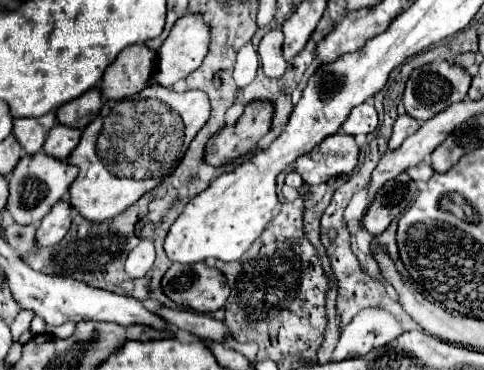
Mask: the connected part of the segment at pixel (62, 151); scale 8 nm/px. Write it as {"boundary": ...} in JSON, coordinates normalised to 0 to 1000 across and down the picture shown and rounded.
{"boundary":[[[114,335],[93,378],[93,395],[89,395],[89,411],[110,422],[110,427],[122,427],[122,432],[138,432],[143,416],[155,405],[155,395],[163,389],[167,378],[167,351],[155,351],[155,346],[138,346],[134,335]]]}

